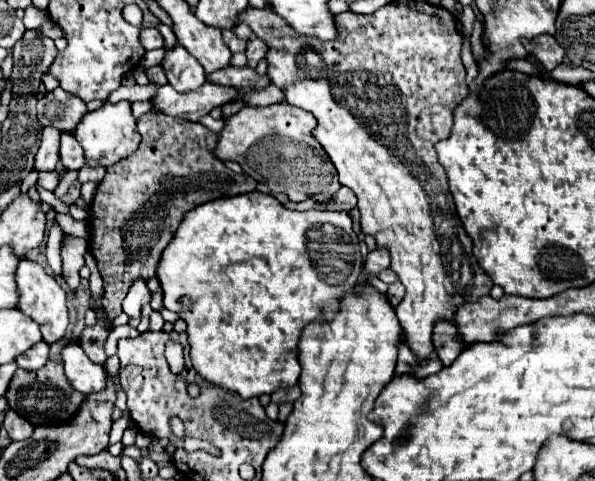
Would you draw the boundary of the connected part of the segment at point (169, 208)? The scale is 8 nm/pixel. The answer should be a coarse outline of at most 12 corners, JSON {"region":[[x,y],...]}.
{"region":[[162,113],[106,169],[88,249],[104,281],[80,345],[102,367],[134,279],[154,277],[184,213],[254,191],[216,133]]}

